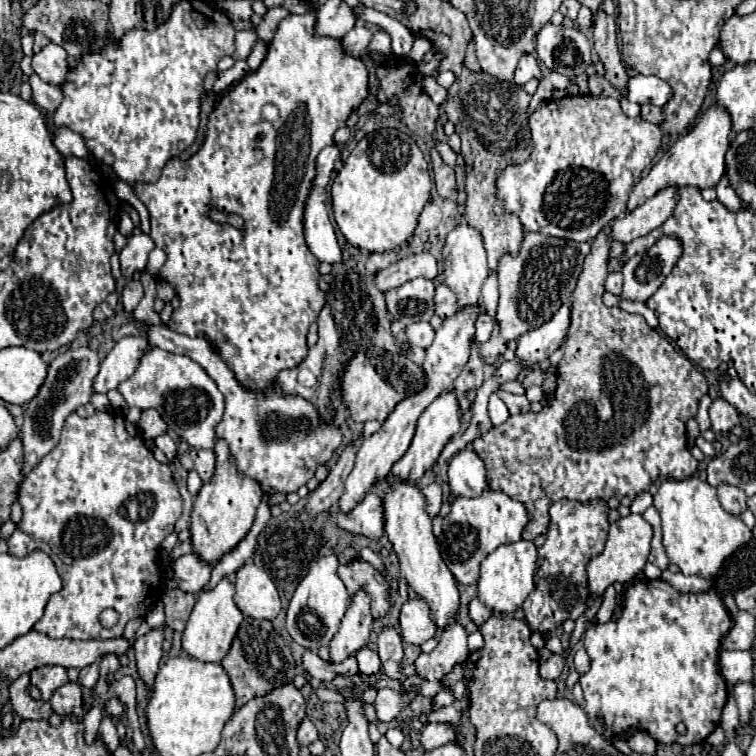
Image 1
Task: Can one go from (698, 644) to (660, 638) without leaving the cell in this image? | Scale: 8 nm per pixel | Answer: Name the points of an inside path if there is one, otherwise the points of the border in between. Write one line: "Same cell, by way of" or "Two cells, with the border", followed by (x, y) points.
Same cell, by way of (679, 637)

